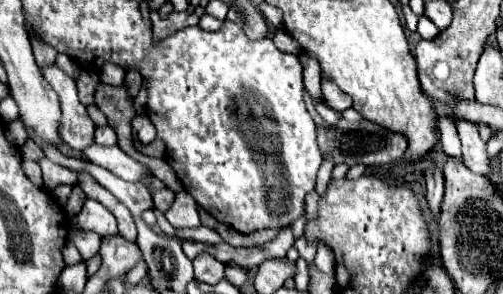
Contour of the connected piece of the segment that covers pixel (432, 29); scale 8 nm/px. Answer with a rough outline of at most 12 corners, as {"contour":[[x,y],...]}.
{"contour":[[427,16],[419,18],[419,36],[431,40],[439,30]]}

